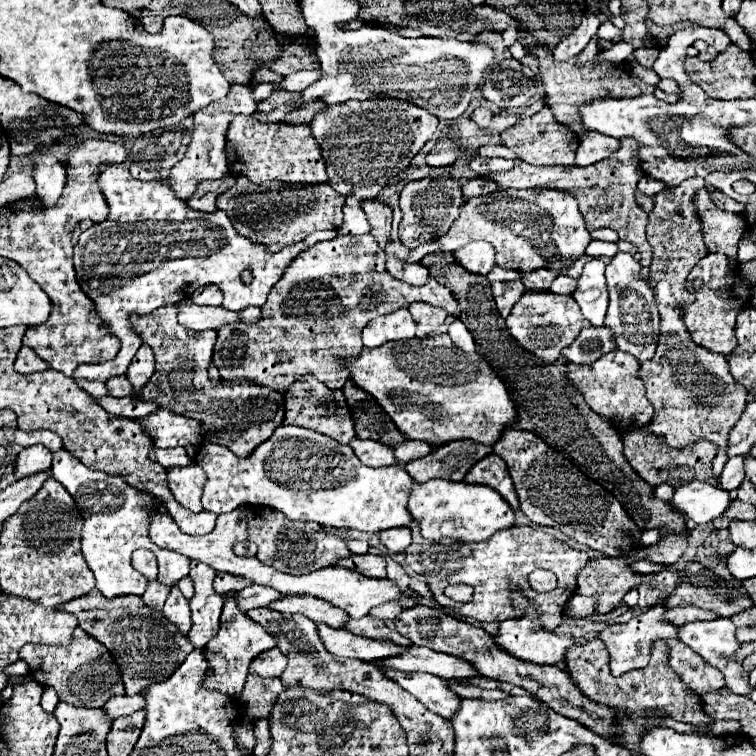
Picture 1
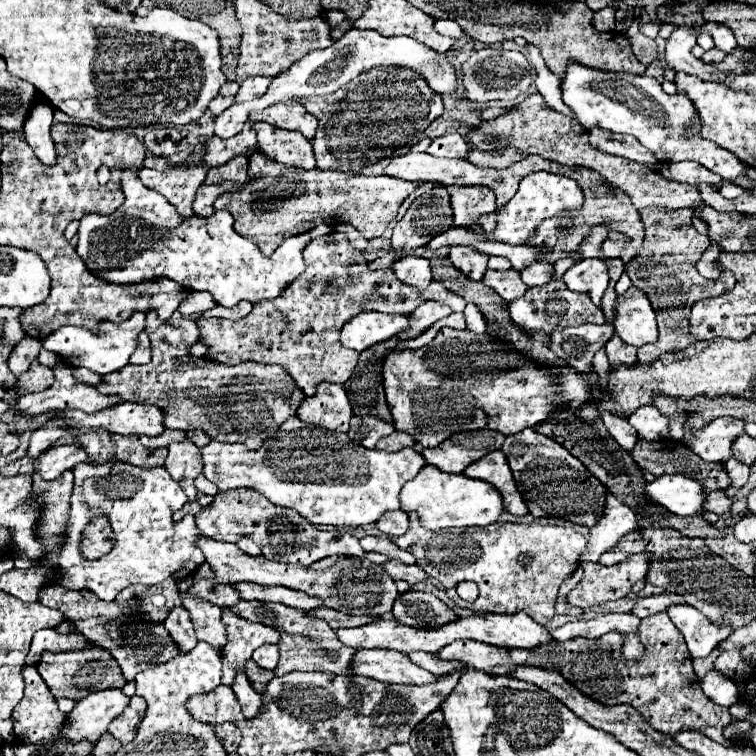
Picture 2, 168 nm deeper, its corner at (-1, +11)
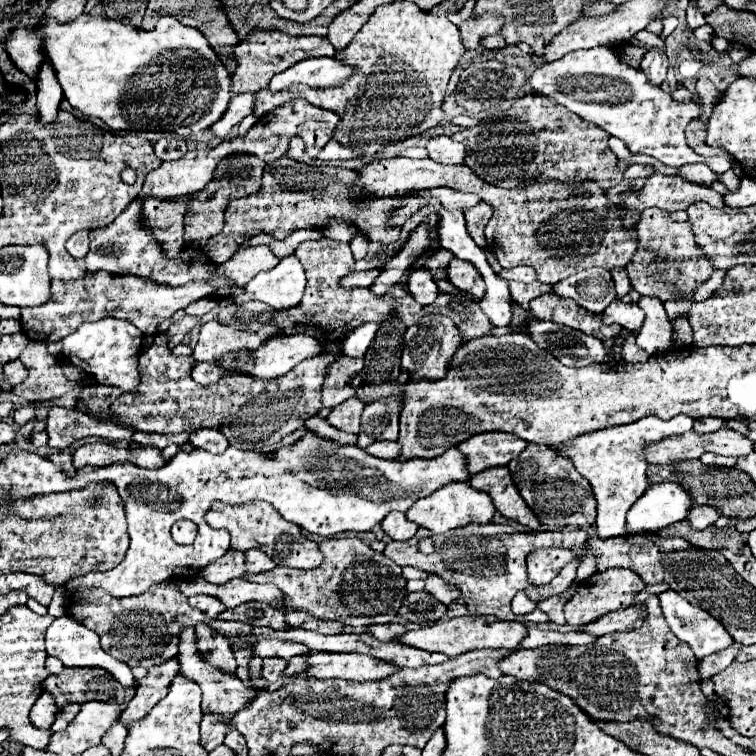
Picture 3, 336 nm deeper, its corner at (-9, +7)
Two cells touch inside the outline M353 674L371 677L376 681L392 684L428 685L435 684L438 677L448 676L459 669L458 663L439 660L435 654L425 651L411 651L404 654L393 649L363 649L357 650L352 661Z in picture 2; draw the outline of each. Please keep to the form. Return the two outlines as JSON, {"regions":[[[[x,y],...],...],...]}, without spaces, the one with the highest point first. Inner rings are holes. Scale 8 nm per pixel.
{"regions":[[[[393,649],[357,650],[352,661],[353,674],[392,684],[435,684],[438,676],[412,663],[408,654]]],[[[411,651],[408,657],[410,657],[412,663],[438,677],[448,676],[448,674],[455,673],[459,669],[458,663],[439,660],[435,654],[425,651]]]]}

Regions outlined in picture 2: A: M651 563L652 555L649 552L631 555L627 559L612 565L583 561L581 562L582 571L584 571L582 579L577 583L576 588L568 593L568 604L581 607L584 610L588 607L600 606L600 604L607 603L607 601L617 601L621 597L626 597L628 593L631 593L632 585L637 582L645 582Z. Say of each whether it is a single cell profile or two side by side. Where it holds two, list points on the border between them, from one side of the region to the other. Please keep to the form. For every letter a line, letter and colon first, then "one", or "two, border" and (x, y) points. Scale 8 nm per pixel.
A: one

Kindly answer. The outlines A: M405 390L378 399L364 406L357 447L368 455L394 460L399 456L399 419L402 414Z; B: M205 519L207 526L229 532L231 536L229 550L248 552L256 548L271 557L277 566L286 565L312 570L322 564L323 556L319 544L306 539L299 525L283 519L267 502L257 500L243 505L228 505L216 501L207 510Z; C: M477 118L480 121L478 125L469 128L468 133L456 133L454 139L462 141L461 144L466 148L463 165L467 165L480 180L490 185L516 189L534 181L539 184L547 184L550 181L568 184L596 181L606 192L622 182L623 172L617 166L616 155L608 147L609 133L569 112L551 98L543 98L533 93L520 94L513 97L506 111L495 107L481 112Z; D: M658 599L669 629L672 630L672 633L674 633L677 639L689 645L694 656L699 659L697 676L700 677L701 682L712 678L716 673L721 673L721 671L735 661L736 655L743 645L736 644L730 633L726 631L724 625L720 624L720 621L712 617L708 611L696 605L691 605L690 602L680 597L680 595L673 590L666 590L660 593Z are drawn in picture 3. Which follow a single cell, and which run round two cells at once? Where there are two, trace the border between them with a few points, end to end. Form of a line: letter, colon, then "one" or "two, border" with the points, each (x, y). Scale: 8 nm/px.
A: two, border (396, 441), (374, 440), (363, 448)
B: one
C: one
D: two, border (735, 642), (721, 650), (711, 652), (699, 660)

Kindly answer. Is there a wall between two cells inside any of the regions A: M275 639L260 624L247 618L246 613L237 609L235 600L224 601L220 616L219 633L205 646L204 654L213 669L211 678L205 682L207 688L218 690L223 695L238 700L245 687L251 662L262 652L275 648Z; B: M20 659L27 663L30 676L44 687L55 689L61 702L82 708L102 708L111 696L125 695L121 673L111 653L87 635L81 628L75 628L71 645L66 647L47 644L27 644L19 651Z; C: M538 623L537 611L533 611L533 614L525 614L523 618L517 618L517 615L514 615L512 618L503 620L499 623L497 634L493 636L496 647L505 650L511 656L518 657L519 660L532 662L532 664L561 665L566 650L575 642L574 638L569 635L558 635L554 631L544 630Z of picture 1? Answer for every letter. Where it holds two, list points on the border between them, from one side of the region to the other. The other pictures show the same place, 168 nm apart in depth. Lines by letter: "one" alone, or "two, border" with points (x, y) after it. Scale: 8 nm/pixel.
A: one
B: one
C: one

